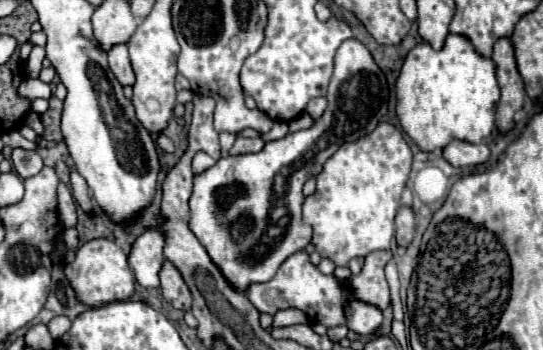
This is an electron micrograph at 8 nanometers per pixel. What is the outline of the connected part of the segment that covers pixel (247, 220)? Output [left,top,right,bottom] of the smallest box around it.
[189,40,389,290]

